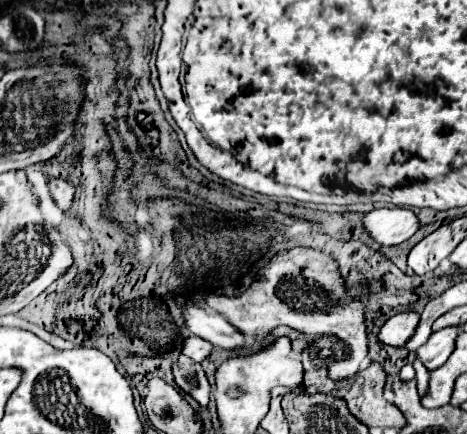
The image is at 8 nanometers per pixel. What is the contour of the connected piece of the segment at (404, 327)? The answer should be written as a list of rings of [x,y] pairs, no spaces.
[[[398,313],[382,325],[378,341],[384,345],[402,347],[404,341],[408,341],[408,335],[412,335],[412,329],[416,329],[418,321],[420,321],[418,313]]]

